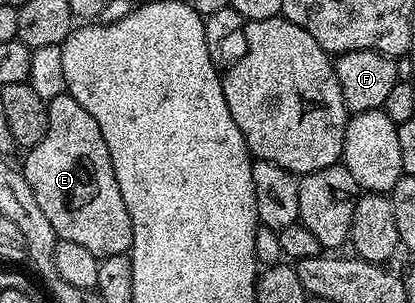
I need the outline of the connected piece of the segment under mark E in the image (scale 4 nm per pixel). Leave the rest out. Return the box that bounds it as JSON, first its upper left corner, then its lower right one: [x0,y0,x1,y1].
[24,92,132,259]

